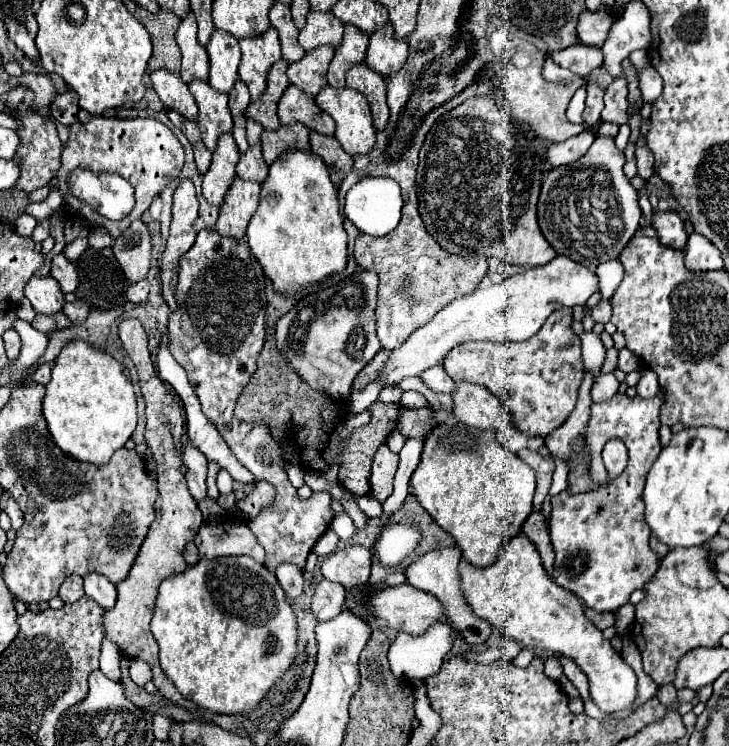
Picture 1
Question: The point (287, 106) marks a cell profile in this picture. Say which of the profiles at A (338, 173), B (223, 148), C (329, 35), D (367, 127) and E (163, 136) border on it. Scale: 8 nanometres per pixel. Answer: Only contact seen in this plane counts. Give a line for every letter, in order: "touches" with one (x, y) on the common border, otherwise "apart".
A: touches (321, 132)
B: apart
C: apart
D: touches (327, 113)
E: apart

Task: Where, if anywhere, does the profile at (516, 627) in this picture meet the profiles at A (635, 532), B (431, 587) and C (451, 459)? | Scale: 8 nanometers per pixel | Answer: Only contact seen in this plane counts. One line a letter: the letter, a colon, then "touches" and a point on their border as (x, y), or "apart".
A: touches (568, 590)
B: touches (466, 597)
C: touches (494, 559)

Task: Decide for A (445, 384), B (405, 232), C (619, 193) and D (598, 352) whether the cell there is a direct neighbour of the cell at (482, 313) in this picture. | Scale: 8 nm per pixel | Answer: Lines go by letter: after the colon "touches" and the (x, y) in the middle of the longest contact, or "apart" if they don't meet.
A: touches (429, 368)
B: touches (431, 318)
C: touches (576, 261)
D: apart

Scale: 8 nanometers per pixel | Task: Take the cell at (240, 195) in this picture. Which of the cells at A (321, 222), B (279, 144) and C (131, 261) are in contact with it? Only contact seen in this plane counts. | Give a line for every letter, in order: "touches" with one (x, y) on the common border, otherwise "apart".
A: touches (254, 211)
B: apart
C: apart

